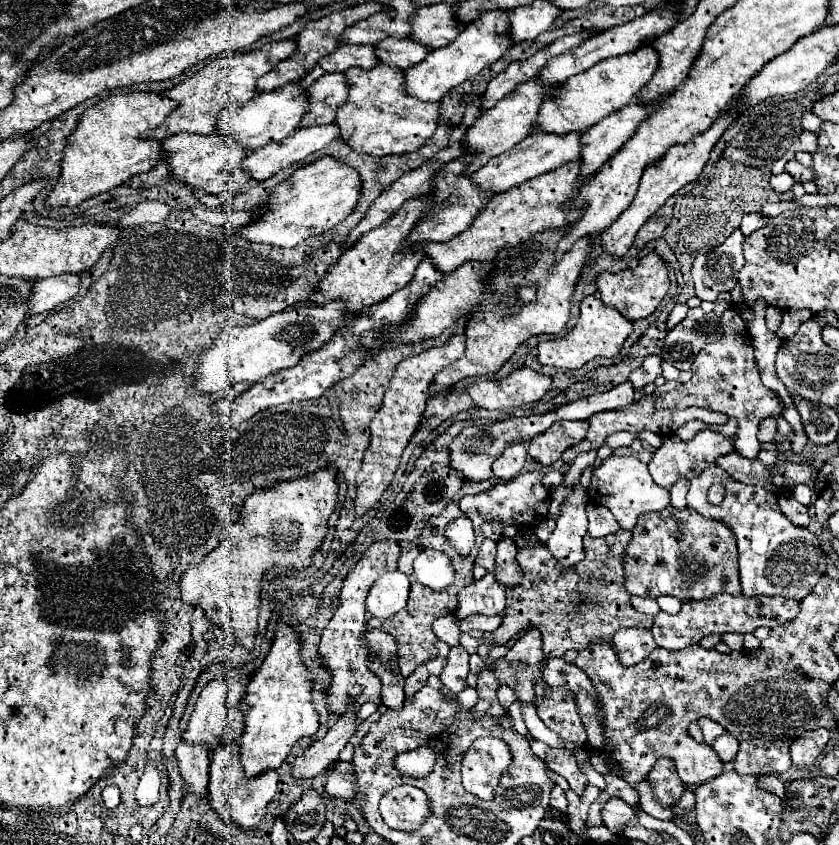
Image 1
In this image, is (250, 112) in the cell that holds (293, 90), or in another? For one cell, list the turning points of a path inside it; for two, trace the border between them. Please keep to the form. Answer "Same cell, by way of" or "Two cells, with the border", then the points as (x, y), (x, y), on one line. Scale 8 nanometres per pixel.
Same cell, by way of (272, 106)

